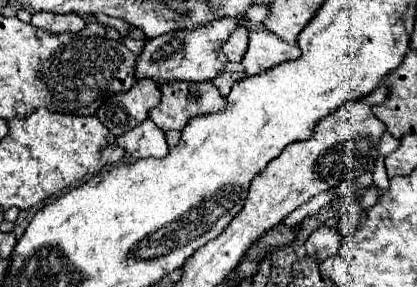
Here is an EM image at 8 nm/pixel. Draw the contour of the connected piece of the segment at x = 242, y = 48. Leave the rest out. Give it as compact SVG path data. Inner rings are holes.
M235 31L223 45L223 53L233 63L241 63L245 51L247 51L247 31Z

